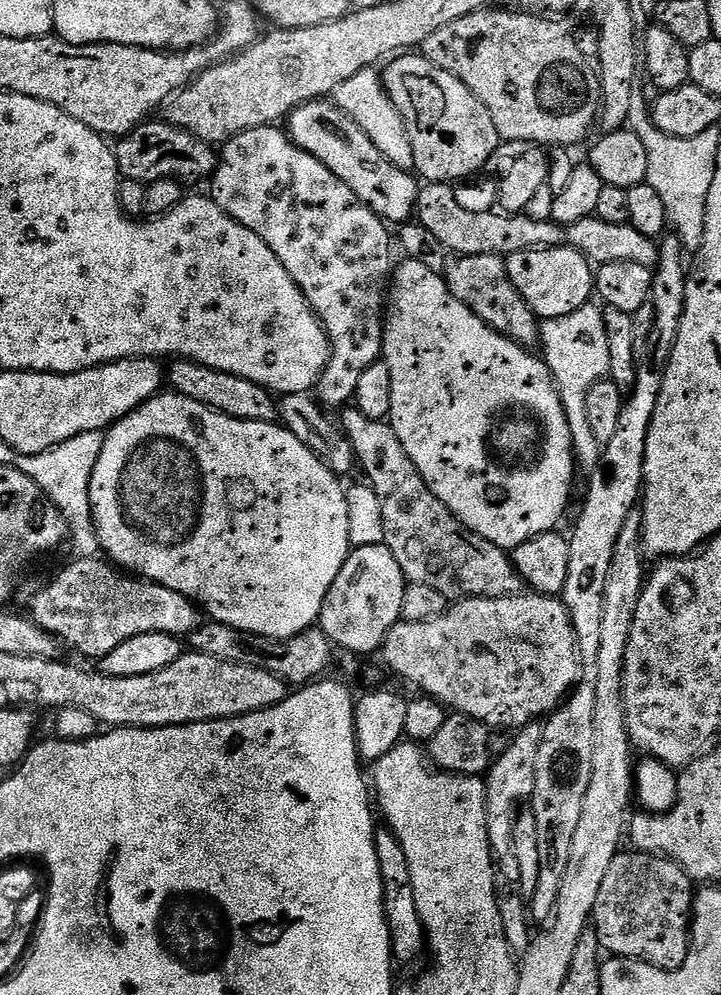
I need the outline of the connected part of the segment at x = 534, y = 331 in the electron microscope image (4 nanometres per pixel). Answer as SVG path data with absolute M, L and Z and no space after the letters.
M453 255L445 263L442 275L450 286L454 298L458 298L458 302L470 306L470 310L474 310L474 314L478 314L478 318L482 318L482 322L486 322L486 326L498 330L498 334L510 338L515 344L521 344L524 348L532 350L540 342L541 321L536 312L530 310L526 298L522 298L522 294L518 294L518 286L514 286L514 282L510 282L508 266L509 261L502 256Z

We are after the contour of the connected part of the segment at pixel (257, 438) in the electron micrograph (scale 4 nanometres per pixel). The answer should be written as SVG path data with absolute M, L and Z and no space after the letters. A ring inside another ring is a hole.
M168 390L153 396L141 408L136 408L129 416L122 417L107 429L102 454L90 486L90 506L96 523L95 539L100 540L104 547L103 555L117 568L129 574L135 573L137 577L154 584L166 586L188 600L195 600L207 615L209 612L225 629L236 629L274 641L290 641L317 627L322 606L330 594L330 586L334 586L342 566L348 560L350 545L353 543L352 512L348 509L348 496L340 484L343 484L341 477L328 469L318 454L306 446L306 442L298 442L298 438L294 438L294 434L283 423L267 424L230 418L215 412L213 408L202 406L202 402L194 402ZM218 478L244 478L244 484L256 484L256 500L270 500L270 530L206 530L206 534L194 534L192 488L218 488Z

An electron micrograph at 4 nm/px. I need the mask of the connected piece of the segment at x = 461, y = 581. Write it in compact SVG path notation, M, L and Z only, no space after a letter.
M354 406L343 409L344 424L342 431L348 437L352 452L358 461L359 471L368 475L372 483L372 492L380 503L380 524L384 527L382 543L394 554L398 566L402 566L402 574L408 584L431 586L438 590L449 602L473 600L474 598L502 598L519 593L522 581L512 565L512 557L505 549L494 546L494 542L486 542L478 534L471 532L449 508L426 486L422 474L418 474L418 466L410 462L410 454L402 450L402 442L398 442L398 434L394 434L391 423L383 420L366 418Z

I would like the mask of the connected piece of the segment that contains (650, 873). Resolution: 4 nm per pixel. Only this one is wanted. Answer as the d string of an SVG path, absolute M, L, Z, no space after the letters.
M624 850L614 858L614 862L610 862L610 870L606 870L606 879L602 881L602 890L598 890L598 902L594 904L590 924L605 953L613 952L624 960L641 960L652 970L677 972L690 953L693 901L694 882L673 860L667 856L653 856L650 852Z

